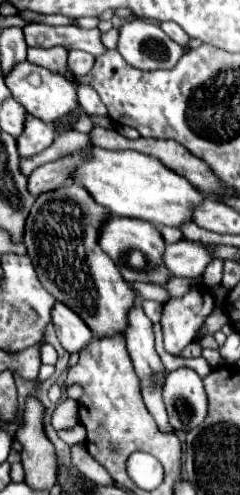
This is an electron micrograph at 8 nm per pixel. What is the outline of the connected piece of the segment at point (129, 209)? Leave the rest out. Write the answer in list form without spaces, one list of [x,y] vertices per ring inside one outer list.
[[[88,148],[92,158],[82,164],[74,178],[92,194],[92,198],[106,206],[114,216],[140,218],[156,226],[180,228],[194,222],[194,210],[202,204],[204,196],[184,176],[172,172],[154,156],[146,156],[132,150],[104,150]]]

